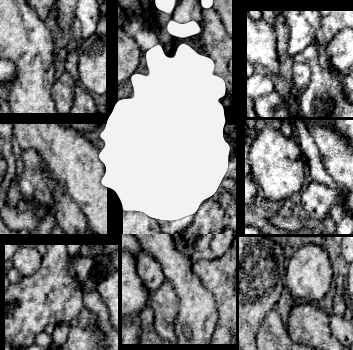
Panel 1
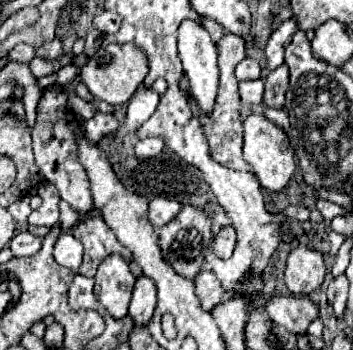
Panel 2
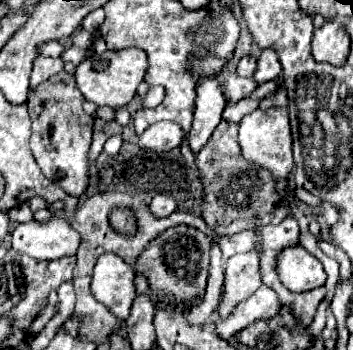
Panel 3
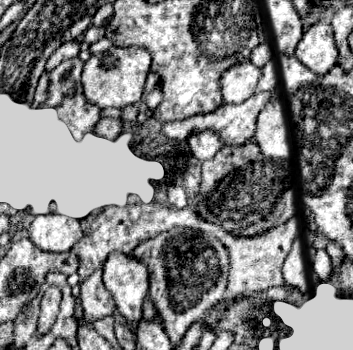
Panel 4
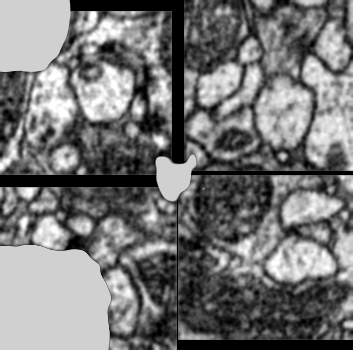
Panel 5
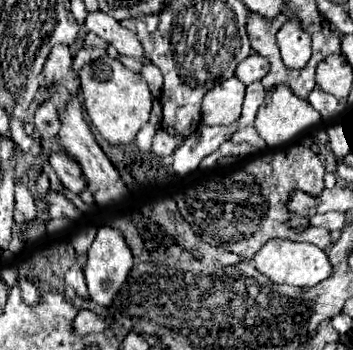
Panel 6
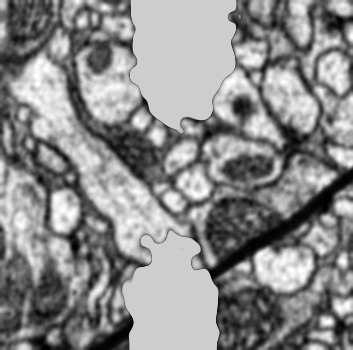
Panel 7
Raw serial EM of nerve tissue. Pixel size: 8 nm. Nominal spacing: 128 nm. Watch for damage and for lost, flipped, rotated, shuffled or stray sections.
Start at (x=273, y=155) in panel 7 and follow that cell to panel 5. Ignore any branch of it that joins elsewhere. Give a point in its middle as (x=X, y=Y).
(x=229, y=140)

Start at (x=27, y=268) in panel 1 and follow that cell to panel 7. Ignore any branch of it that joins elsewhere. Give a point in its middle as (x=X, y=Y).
(x=65, y=206)

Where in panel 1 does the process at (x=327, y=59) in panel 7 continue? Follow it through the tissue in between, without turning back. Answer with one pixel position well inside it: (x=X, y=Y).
(x=348, y=52)

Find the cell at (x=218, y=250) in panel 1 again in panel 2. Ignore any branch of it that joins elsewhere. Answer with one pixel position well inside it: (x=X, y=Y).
(x=224, y=244)

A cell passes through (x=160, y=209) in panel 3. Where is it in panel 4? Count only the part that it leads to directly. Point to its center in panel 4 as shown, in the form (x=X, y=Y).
(x=178, y=198)

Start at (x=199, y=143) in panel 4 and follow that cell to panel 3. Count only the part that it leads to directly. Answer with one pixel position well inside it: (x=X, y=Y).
(x=211, y=100)

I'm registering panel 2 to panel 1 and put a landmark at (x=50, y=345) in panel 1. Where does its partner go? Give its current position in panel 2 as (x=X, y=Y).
(x=46, y=334)

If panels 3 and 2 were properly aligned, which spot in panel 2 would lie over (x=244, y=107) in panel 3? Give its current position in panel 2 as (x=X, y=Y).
(x=244, y=107)

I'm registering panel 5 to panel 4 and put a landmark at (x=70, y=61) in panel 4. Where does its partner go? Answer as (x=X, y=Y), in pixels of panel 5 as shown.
(x=55, y=74)

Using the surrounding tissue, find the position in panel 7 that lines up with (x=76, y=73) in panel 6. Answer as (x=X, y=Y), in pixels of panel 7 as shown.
(x=75, y=67)

